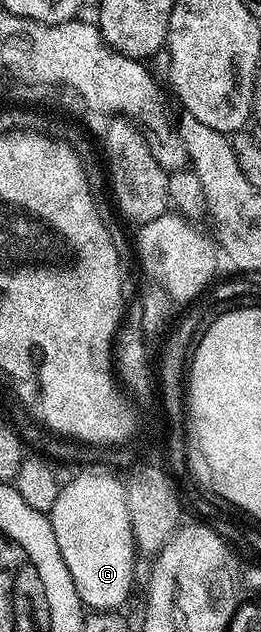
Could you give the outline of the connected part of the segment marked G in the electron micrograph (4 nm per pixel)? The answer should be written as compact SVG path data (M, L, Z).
M109 472L97 473L101 474L77 474L62 485L55 508L48 512L49 523L82 607L120 611L133 590L135 543L131 516L127 512L125 482L112 478Z

